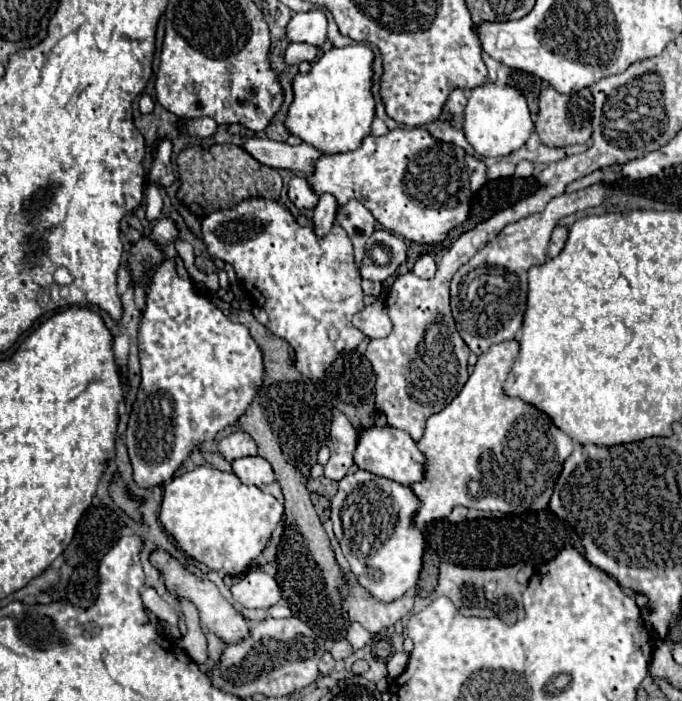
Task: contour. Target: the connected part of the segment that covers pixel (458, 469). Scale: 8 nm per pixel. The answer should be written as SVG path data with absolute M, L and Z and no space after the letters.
M516 339L492 345L488 353L478 357L472 375L468 377L464 389L456 395L456 399L440 413L428 417L424 437L418 441L418 449L426 455L426 477L424 481L412 485L412 491L422 501L420 513L416 513L416 527L422 529L432 521L446 519L458 505L466 509L502 513L542 511L548 507L560 469L566 457L572 453L572 439L564 431L560 431L544 411L504 393L504 381L508 379L518 353L520 343Z

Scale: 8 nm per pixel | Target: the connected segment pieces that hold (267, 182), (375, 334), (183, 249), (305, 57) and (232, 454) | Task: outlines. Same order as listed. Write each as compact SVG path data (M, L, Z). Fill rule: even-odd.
M212 145L212 147L190 147L178 155L180 189L182 199L192 213L206 217L218 209L232 209L242 199L258 195L266 199L278 199L282 189L280 173L272 167L262 167L246 149L236 145Z
M376 301L374 305L364 307L354 317L354 327L360 329L370 339L384 339L392 331L392 323L386 315L386 307L382 301Z
M180 239L176 241L176 250L178 251L178 256L182 259L184 262L184 265L187 269L195 269L195 254L193 247Z
M290 43L286 53L284 53L284 59L288 65L300 65L302 61L314 61L316 55L318 55L320 47L316 45L308 45L308 43Z
M236 431L218 443L218 451L224 455L226 461L234 461L240 457L256 455L256 443L248 433Z

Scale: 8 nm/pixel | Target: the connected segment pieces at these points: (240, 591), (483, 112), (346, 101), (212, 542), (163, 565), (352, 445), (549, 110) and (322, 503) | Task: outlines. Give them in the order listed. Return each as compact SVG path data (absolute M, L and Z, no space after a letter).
M258 569L248 571L240 583L232 587L232 595L238 605L248 609L268 609L282 599L276 579Z
M492 81L470 89L468 105L464 111L464 135L468 143L482 157L504 157L518 151L534 131L534 123L530 119L530 109L514 87L496 85Z
M364 43L350 47L332 47L312 63L308 73L294 77L294 103L286 127L304 143L314 145L324 153L354 151L370 135L370 125L376 115L376 99L372 95L374 51Z
M196 467L164 485L160 521L188 557L204 563L212 571L234 577L244 573L262 553L282 513L282 503L258 487L244 485L234 473Z
M156 551L152 553L150 561L162 571L164 575L164 581L166 581L166 587L168 591L174 595L174 597L186 597L190 599L192 603L196 603L198 611L200 611L200 623L202 623L202 629L206 627L206 631L212 631L216 633L224 643L236 643L240 639L244 639L248 635L248 625L246 625L246 619L220 595L218 587L206 579L198 579L194 573L186 571L176 559L172 559L170 555L162 553L162 551Z
M338 413L332 419L332 429L326 445L330 449L330 461L324 467L324 475L328 479L340 481L354 465L354 451L358 447L358 429L354 429L344 413Z
M552 87L542 89L540 93L540 111L538 111L538 119L536 119L536 131L540 135L540 141L544 145L574 145L574 143L586 143L592 135L592 93L590 89L582 89L570 95L562 95Z
M312 493L312 503L314 503L314 507L316 507L318 517L320 517L322 521L328 521L328 519L330 519L330 501L324 499L324 497L318 495L318 493Z

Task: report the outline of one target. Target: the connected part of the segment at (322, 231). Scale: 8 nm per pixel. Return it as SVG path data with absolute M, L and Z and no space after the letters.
M330 193L320 195L318 205L314 207L314 217L312 217L314 233L316 233L316 235L326 235L326 233L328 233L328 229L330 229L332 223L334 223L336 211L338 211L336 197L330 195Z

